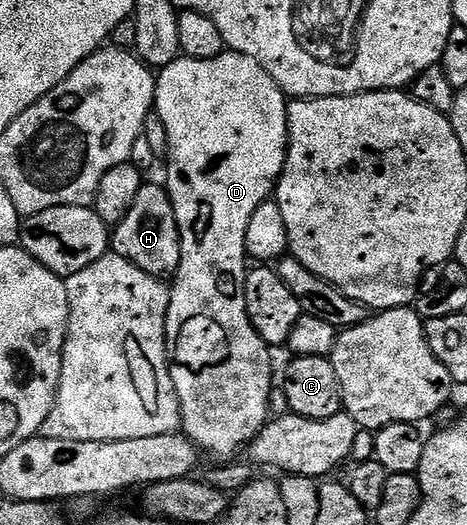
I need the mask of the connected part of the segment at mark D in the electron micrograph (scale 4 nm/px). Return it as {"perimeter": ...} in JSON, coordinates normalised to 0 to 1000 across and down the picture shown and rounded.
{"perimeter":[[[482,97],[471,109],[456,112],[413,112],[385,107],[370,120],[347,126],[338,133],[332,156],[330,213],[340,217],[345,234],[353,234],[353,257],[362,257],[362,280],[353,312],[358,312],[358,345],[353,358],[370,387],[370,402],[383,434],[388,455],[388,501],[375,518],[370,541],[364,545],[366,575],[358,594],[358,678],[366,693],[366,720],[375,750],[383,762],[383,792],[390,823],[398,825],[437,865],[454,863],[473,874],[501,872],[503,861],[527,857],[540,836],[563,819],[576,800],[580,779],[580,672],[582,667],[550,638],[542,615],[533,608],[533,592],[525,577],[525,539],[533,518],[533,491],[525,470],[525,438],[533,434],[533,410],[559,394],[587,370],[589,354],[597,350],[597,335],[606,331],[615,301],[615,204],[619,192],[593,158],[542,112],[514,101]]]}

